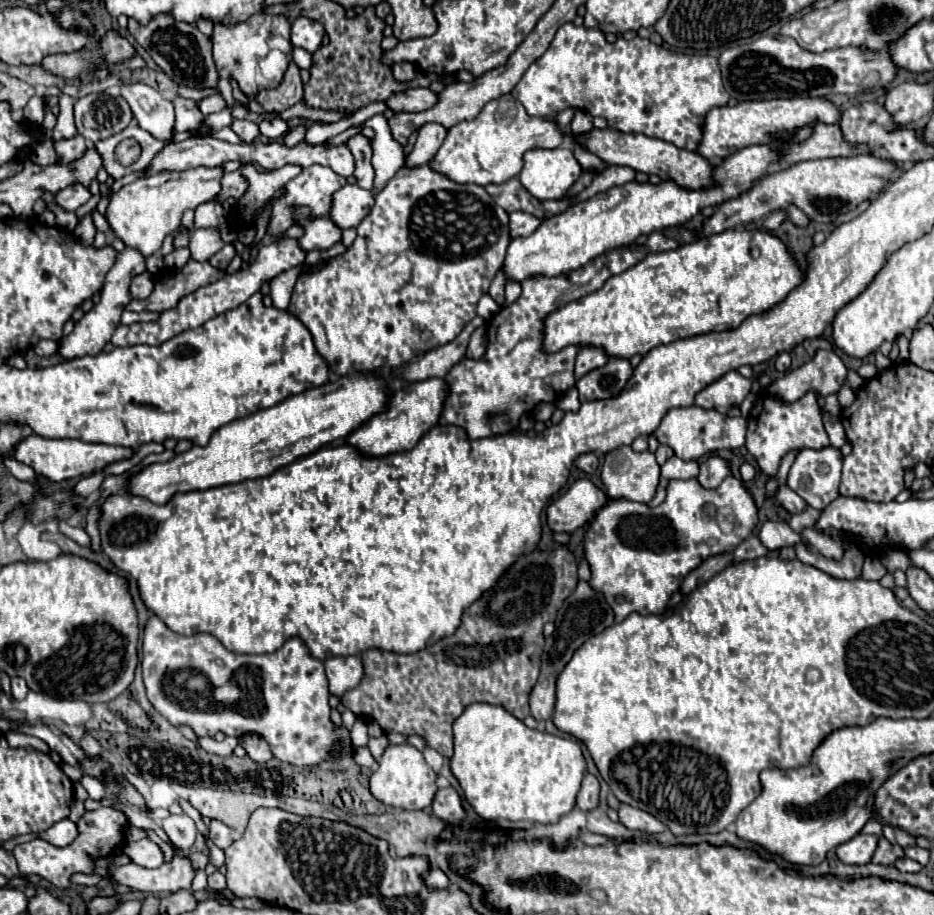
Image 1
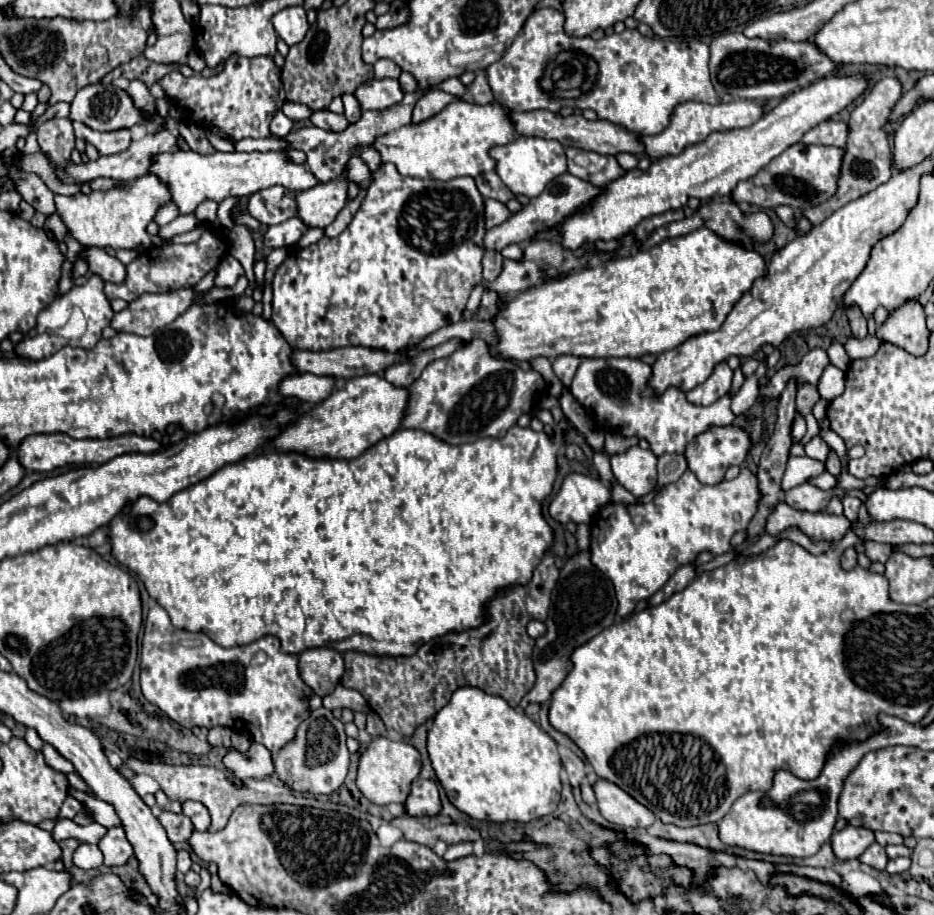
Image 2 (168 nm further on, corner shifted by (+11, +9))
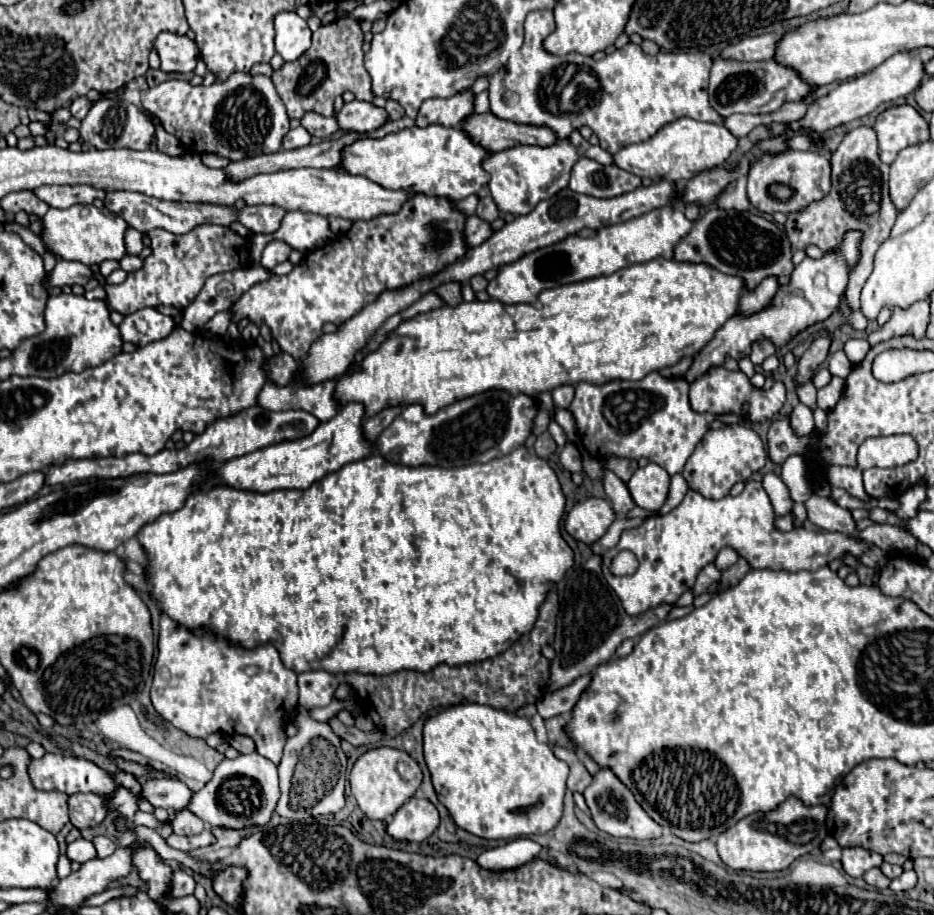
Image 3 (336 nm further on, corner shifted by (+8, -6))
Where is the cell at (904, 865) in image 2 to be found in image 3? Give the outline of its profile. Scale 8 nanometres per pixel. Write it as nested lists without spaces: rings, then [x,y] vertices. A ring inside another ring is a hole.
[[[906,870],[906,872],[902,872],[902,876],[898,876],[890,882],[890,890],[894,890],[894,892],[906,892],[914,886],[916,886],[916,872],[914,870]]]

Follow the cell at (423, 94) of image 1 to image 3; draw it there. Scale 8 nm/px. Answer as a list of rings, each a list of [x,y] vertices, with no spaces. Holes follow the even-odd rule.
[[[352,100],[342,106],[336,120],[344,132],[372,132],[388,122],[388,112],[374,106],[372,102]]]

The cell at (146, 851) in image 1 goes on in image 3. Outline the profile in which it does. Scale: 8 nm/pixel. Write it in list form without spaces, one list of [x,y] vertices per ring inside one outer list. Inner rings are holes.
[[[96,836],[92,842],[94,842],[96,850],[98,850],[98,858],[108,858],[108,856],[114,854],[116,848],[118,848],[110,838],[104,838],[104,836]]]

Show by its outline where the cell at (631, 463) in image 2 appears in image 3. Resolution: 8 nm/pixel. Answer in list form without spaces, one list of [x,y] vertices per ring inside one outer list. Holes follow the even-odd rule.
[[[650,462],[644,468],[638,468],[626,482],[632,500],[646,510],[658,510],[664,504],[668,494],[668,484],[670,484],[668,472],[654,462]]]

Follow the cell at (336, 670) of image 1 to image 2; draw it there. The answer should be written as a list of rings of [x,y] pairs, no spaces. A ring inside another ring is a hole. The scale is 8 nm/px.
[[[321,647],[321,649],[307,649],[299,655],[299,675],[305,681],[305,685],[315,695],[327,695],[319,689],[319,683],[323,677],[329,679],[329,683],[335,687],[341,681],[341,675],[345,671],[343,657],[339,651]]]

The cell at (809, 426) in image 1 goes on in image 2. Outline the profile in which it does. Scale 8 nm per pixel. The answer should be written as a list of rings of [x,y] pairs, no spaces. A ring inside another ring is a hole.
[[[815,435],[809,443],[807,443],[807,455],[811,457],[811,459],[817,459],[817,461],[827,461],[827,455],[829,455],[829,451],[831,451],[831,447],[819,437],[819,435]]]

